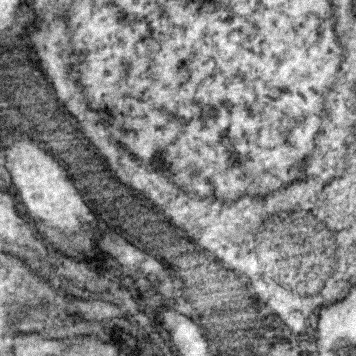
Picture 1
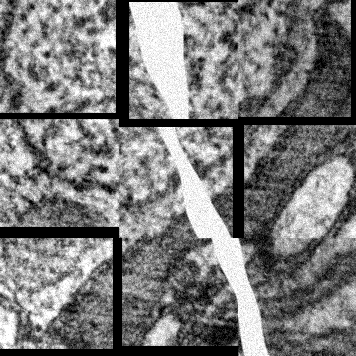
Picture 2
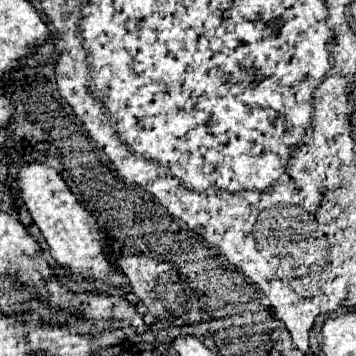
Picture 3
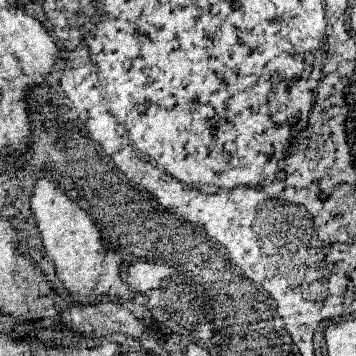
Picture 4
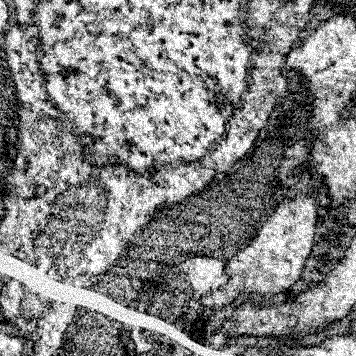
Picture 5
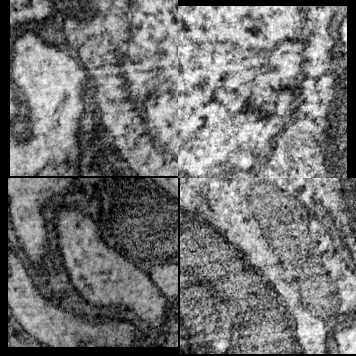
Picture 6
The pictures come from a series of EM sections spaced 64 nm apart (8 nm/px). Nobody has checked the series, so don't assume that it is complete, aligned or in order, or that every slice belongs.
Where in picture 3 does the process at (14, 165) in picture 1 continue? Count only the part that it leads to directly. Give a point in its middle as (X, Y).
(72, 234)

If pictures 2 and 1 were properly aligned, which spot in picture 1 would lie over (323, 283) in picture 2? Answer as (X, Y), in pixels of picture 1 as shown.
(42, 285)

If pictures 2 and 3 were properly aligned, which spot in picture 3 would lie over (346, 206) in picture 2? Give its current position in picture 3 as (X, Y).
(18, 201)

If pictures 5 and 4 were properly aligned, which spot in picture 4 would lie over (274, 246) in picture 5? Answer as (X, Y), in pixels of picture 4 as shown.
(84, 255)

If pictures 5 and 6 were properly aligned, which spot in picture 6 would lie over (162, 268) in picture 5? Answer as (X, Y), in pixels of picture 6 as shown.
(197, 273)

